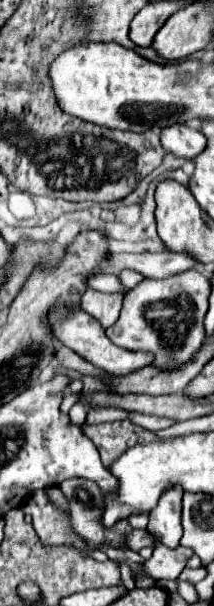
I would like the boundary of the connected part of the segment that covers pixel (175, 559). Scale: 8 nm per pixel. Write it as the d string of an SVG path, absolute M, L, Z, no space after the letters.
M157 541L153 557L143 563L143 573L155 581L159 579L177 579L187 565L187 559L193 555L187 547L169 549Z

